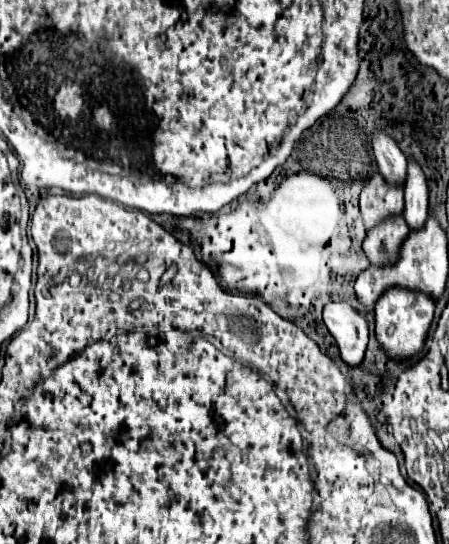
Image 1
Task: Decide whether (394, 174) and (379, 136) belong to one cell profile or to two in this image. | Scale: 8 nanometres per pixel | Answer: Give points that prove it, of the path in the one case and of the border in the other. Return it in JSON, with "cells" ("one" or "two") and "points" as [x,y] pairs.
{"cells":"one","points":[[396,168]]}

